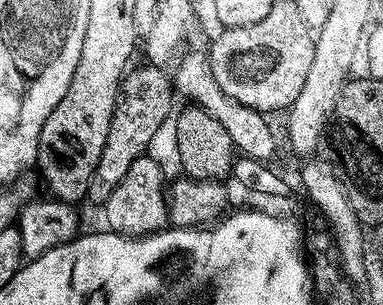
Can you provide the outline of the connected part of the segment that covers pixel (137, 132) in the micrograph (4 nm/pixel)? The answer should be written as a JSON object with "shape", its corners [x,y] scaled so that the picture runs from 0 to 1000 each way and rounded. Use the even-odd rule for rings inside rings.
{"shape":[[[376,220],[329,233],[316,266],[300,361],[290,374],[290,426],[279,426],[279,466],[269,479],[258,544],[248,544],[232,613],[230,652],[245,656],[253,675],[272,672],[290,630],[321,593],[342,531],[392,495],[389,469],[407,452],[410,430],[428,413],[431,390],[441,380],[441,351],[452,341],[452,315],[457,318],[444,252],[405,243],[397,220]]]}

